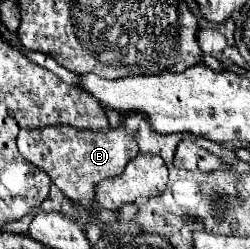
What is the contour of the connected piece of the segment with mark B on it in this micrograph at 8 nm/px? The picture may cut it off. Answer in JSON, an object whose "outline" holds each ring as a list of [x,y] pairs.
{"outline":[[[123,122],[117,128],[107,128],[101,132],[77,130],[73,126],[63,126],[63,124],[53,124],[47,128],[33,128],[33,130],[19,130],[17,146],[21,148],[21,156],[25,160],[45,170],[51,182],[67,198],[81,202],[85,208],[93,200],[93,184],[105,178],[119,176],[125,170],[127,162],[139,154],[137,142],[133,140],[133,134],[125,130]]]}

